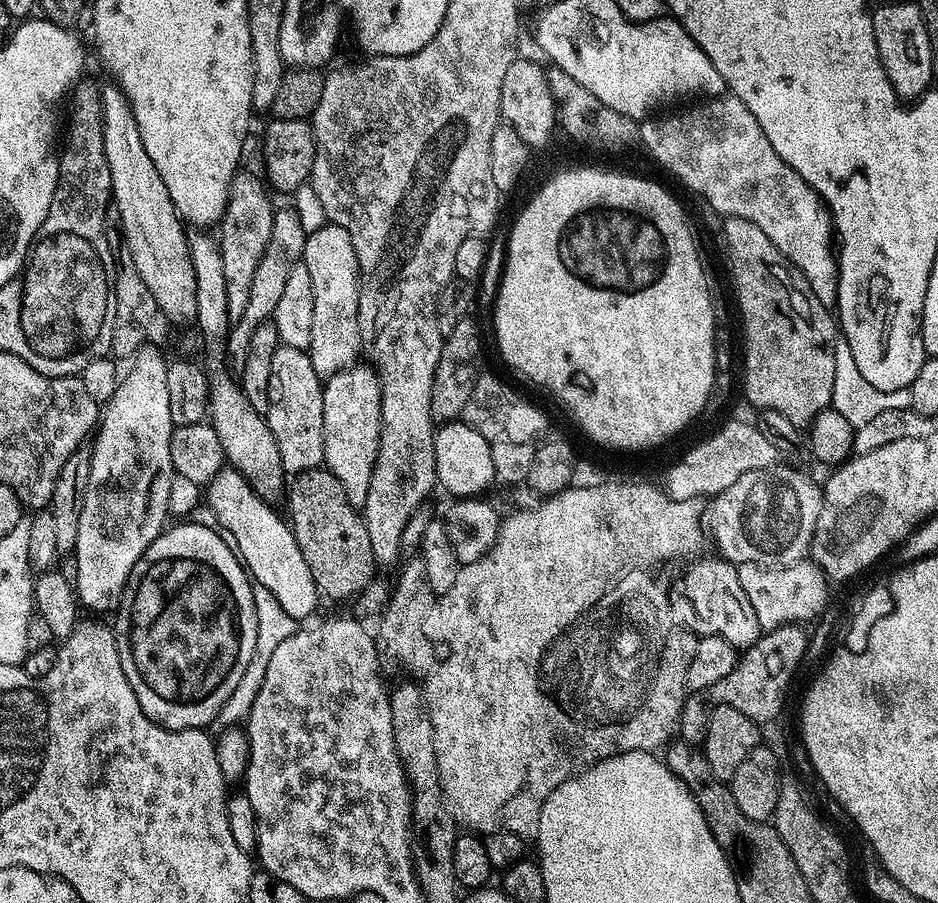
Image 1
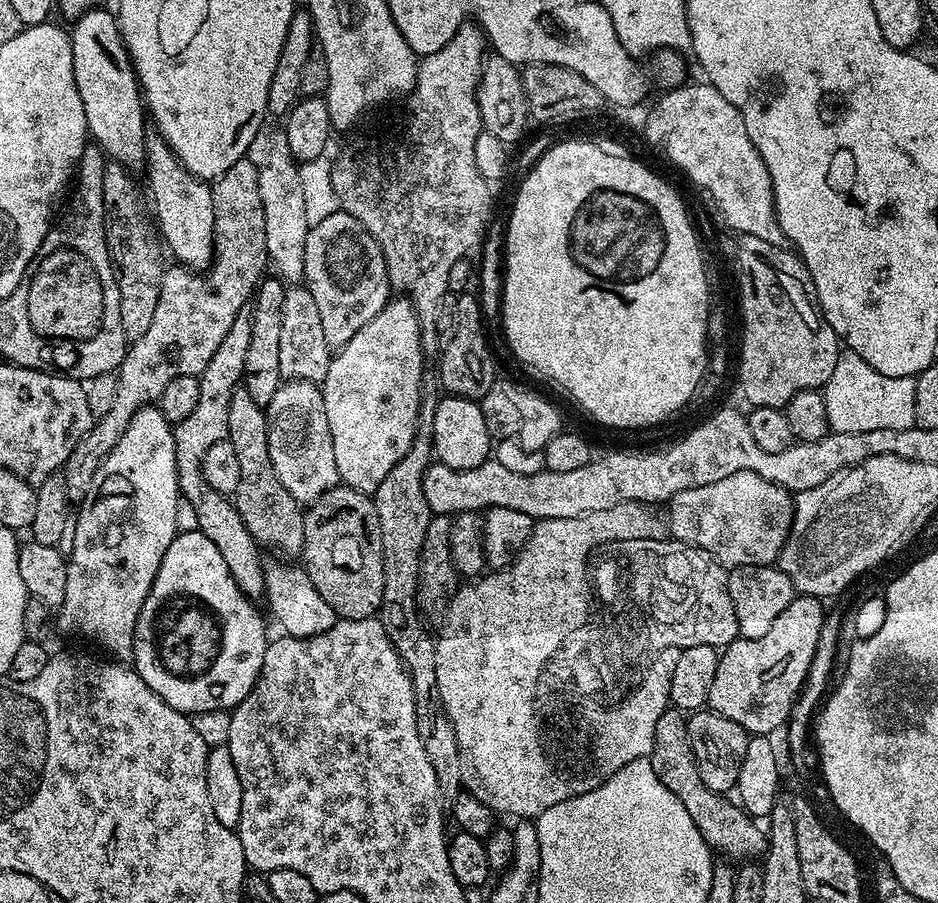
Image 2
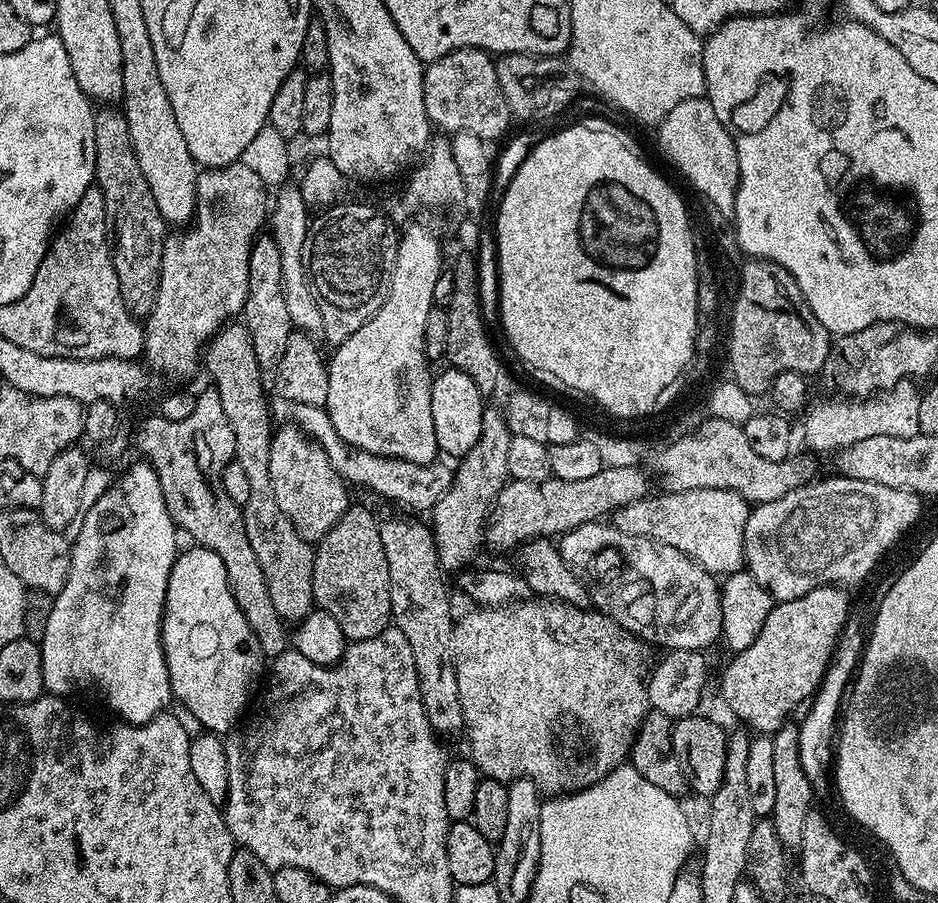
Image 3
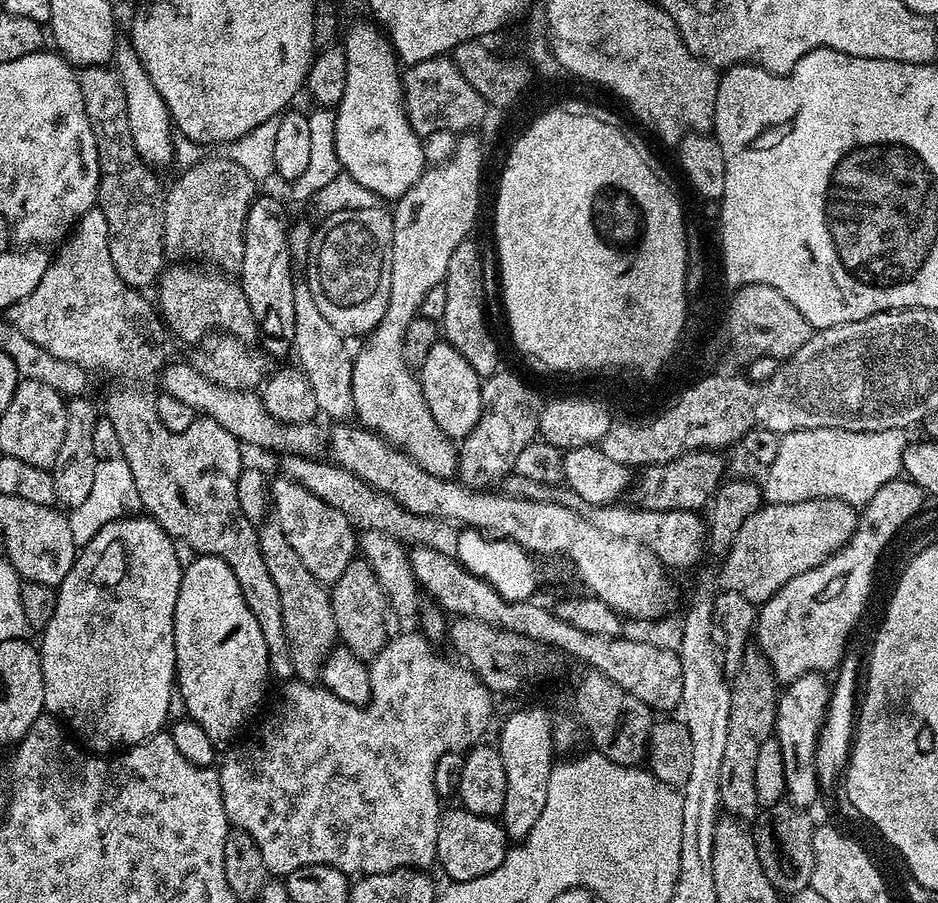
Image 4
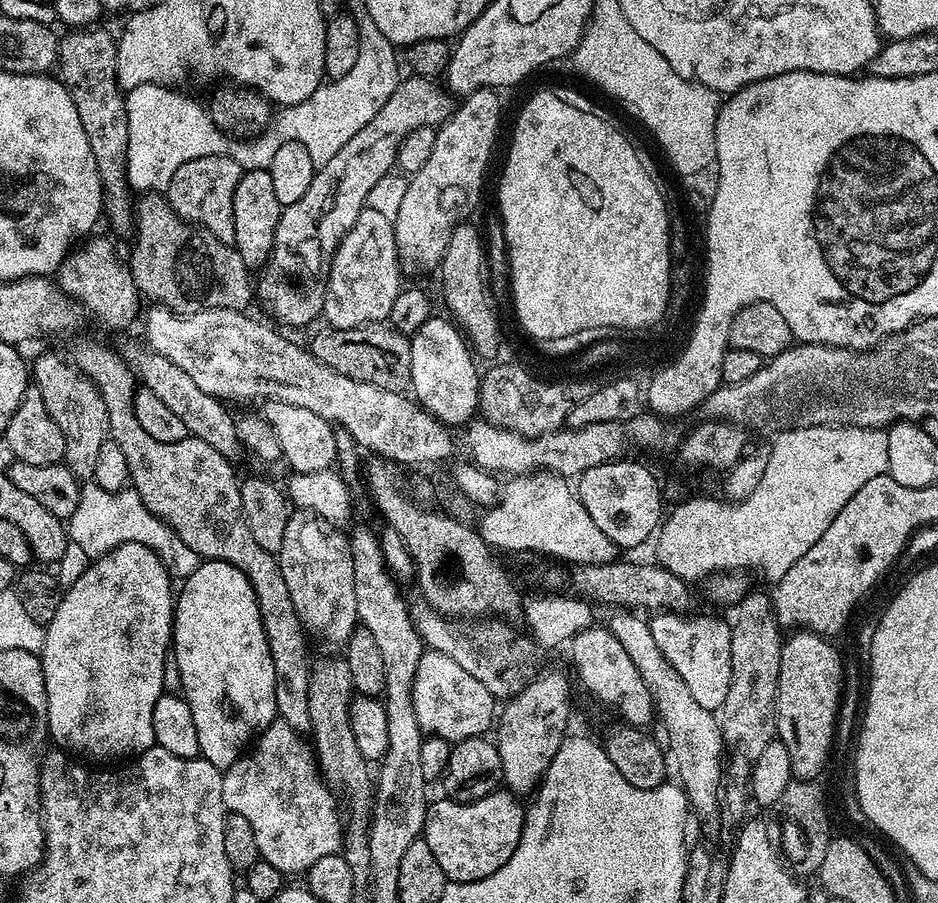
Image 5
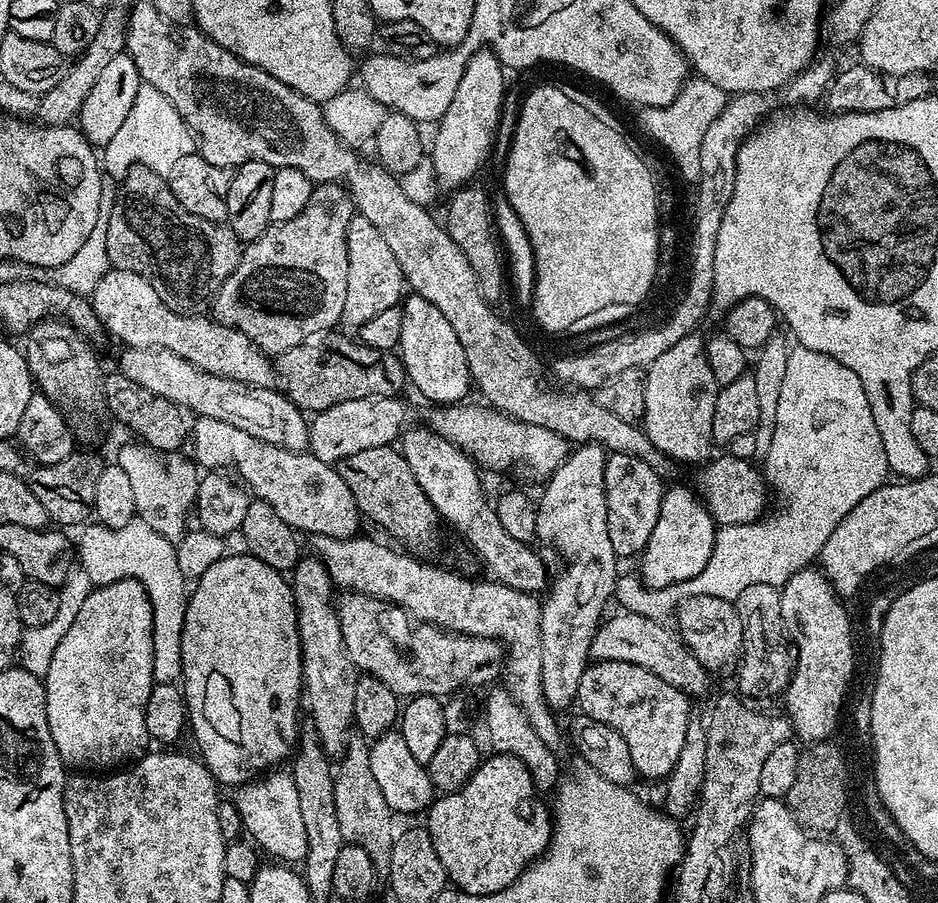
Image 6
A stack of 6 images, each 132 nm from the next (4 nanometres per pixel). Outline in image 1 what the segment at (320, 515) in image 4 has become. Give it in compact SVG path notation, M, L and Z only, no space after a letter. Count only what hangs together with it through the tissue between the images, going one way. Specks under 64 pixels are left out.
M280 344L270 358L270 382L266 419L278 442L285 473L295 474L324 464L324 431L322 430L322 378L314 370L307 351Z

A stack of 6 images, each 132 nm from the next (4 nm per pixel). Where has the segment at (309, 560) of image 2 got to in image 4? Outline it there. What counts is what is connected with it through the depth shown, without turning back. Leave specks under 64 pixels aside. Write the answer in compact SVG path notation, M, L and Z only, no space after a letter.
M363 558L352 559L346 570L342 570L342 578L331 585L330 595L339 643L358 659L372 661L390 639L390 632L384 629L384 619L390 616L388 599L384 597L374 570Z

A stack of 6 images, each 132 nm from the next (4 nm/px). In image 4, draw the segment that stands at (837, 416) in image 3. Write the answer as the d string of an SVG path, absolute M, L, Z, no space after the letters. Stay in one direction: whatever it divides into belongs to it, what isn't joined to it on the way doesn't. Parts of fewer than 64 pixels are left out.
M811 428L785 432L780 437L778 458L767 465L768 477L762 481L763 499L769 504L793 504L803 500L845 500L853 506L865 505L881 486L897 479L904 466L904 452L910 443L903 428L881 432L839 432L837 428Z

